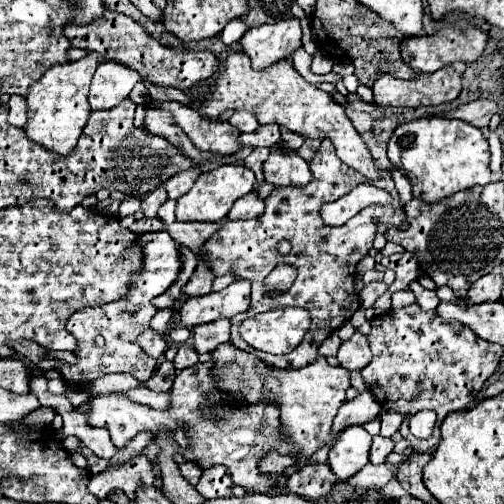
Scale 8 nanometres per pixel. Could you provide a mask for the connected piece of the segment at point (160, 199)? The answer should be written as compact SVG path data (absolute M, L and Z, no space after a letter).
M159 186L157 190L153 190L151 194L147 194L147 196L143 198L143 202L141 202L143 214L145 214L147 218L155 218L159 206L161 206L165 200L167 200L167 192L165 192L163 186Z

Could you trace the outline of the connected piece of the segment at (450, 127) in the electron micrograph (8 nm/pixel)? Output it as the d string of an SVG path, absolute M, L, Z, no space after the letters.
M419 118L399 126L389 144L389 160L399 168L411 188L413 196L423 202L439 202L459 190L485 186L491 182L489 144L479 128L453 118Z

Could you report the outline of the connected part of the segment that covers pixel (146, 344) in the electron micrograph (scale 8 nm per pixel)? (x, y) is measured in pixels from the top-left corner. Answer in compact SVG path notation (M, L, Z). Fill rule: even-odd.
M147 328L141 336L139 336L139 344L141 348L147 352L147 354L165 354L165 348L167 348L167 342L165 338L153 330L153 328Z

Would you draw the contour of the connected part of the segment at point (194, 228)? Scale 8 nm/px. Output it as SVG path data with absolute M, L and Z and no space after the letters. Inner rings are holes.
M173 222L167 224L167 232L171 234L171 238L179 244L185 246L189 250L193 250L195 254L201 252L205 240L215 234L219 228L219 224L209 224L209 222Z

